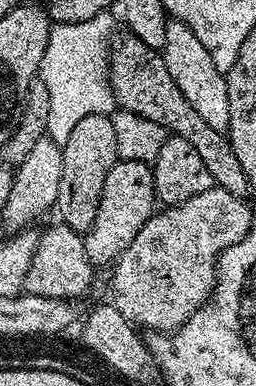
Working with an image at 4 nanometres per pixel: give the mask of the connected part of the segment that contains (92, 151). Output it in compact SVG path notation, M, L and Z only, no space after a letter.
M90 114L77 123L67 141L61 144L63 161L61 162L61 182L57 191L54 211L59 212L58 219L69 230L85 234L97 218L101 202L101 190L109 170L119 159L117 154L117 133L113 131L110 115Z

